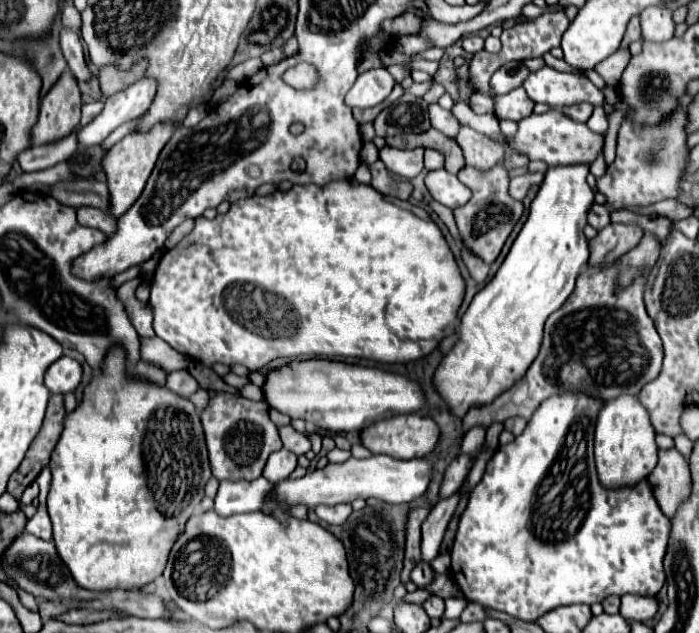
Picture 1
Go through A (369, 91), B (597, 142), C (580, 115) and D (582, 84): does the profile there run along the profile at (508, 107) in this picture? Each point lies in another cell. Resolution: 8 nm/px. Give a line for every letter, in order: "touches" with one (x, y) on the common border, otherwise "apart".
A: apart
B: touches (524, 118)
C: apart
D: touches (528, 95)

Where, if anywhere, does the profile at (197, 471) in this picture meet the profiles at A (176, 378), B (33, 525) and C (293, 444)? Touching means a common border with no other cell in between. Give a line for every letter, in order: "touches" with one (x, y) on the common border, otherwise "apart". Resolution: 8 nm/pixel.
A: touches (176, 392)
B: touches (50, 519)
C: apart

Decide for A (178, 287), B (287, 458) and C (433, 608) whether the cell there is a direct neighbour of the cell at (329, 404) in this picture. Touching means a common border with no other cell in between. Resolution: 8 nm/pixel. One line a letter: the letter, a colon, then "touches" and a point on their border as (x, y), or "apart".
A: touches (314, 358)
B: apart
C: apart

